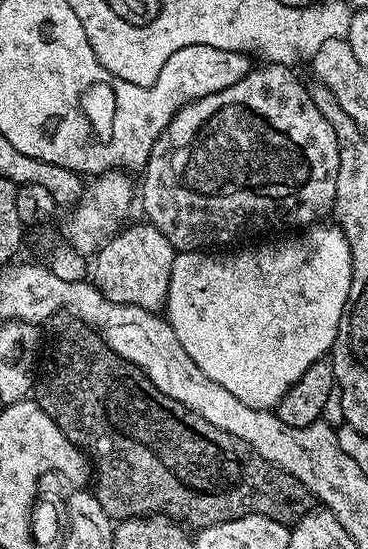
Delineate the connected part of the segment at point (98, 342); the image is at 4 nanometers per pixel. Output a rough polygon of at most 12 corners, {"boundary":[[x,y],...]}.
{"boundary":[[63,317],[32,398],[108,517],[299,522],[310,490]]}

